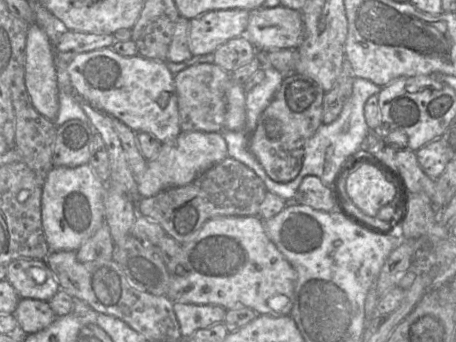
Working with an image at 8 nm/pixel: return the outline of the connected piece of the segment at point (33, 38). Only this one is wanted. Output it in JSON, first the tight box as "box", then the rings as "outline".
{"box":[25,23,59,121],"outline":[[[36,23],[30,24],[27,33],[25,84],[34,108],[54,121],[59,111],[54,50],[47,34]]]}

